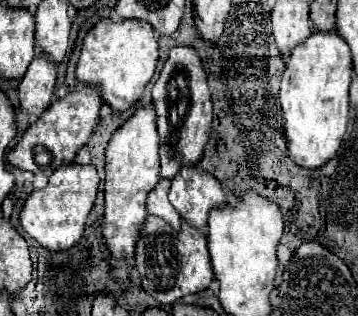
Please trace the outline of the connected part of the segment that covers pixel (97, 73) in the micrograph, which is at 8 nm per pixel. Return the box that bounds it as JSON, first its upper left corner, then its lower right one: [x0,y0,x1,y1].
[76,19,158,111]

